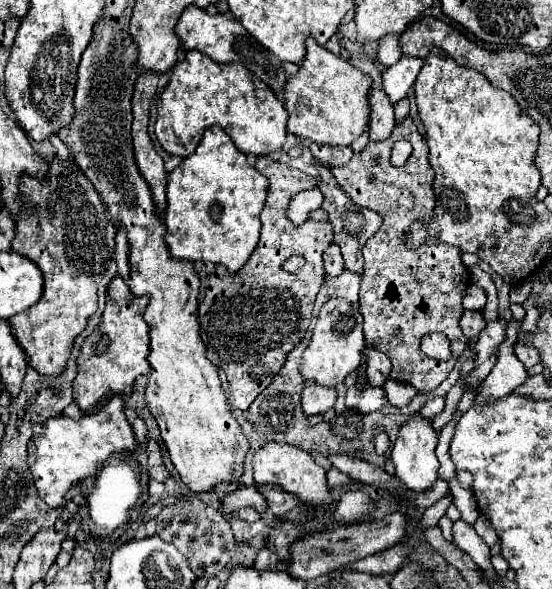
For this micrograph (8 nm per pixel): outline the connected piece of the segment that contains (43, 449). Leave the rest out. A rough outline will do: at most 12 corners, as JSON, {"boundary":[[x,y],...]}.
{"boundary":[[113,396],[101,410],[33,426],[31,472],[39,498],[65,492],[135,434]]}

